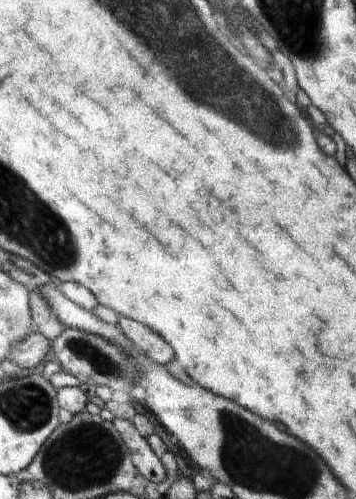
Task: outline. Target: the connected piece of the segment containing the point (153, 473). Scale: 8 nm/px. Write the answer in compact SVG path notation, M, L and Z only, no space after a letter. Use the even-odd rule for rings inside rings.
M115 418L114 423L133 452L133 464L137 468L137 472L151 482L159 483L164 478L165 467L149 446L146 438L139 434L130 420Z

